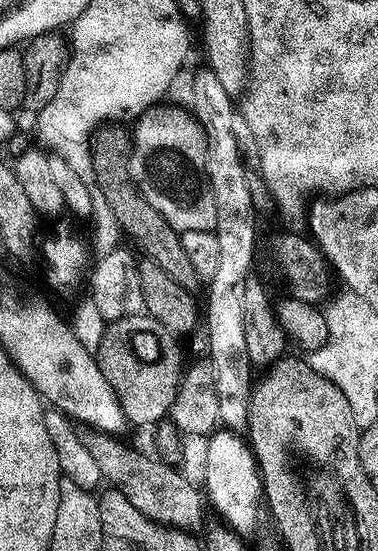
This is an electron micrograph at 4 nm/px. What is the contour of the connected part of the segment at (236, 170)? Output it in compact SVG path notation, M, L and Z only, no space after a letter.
M203 67L194 77L191 85L191 113L204 131L202 163L214 198L216 225L213 232L219 248L218 272L208 282L207 307L203 309L209 339L208 358L212 372L215 373L221 423L230 430L241 431L248 426L249 393L253 384L253 369L247 357L247 343L243 332L243 298L246 281L252 274L257 214L245 179L247 167L245 163L241 163L237 139L233 133L233 103L234 100L208 67Z

